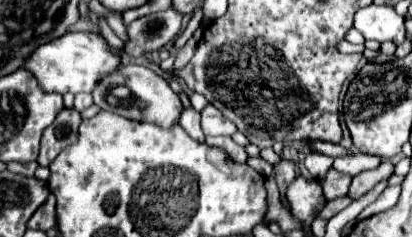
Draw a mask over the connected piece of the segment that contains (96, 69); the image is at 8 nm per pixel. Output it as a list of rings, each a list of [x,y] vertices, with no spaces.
[[[67,32],[65,36],[51,40],[47,44],[37,46],[29,58],[23,62],[23,70],[29,70],[43,92],[57,92],[57,94],[77,94],[77,92],[93,92],[97,80],[105,76],[105,72],[113,72],[117,68],[119,58],[115,58],[107,46],[107,42],[99,34],[85,34],[85,32]]]

